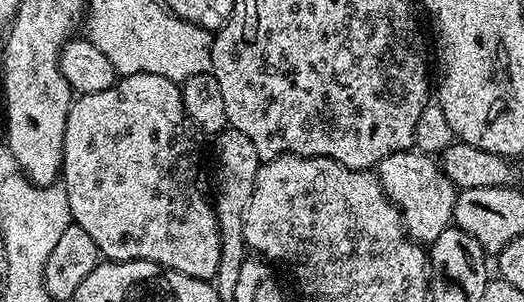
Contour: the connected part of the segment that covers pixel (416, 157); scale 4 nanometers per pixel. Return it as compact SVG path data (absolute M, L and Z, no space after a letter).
M413 148L396 151L380 159L376 176L386 198L398 206L406 233L419 245L429 246L436 239L436 235L440 235L440 231L451 228L459 190L455 189L441 164L431 154L420 153Z

